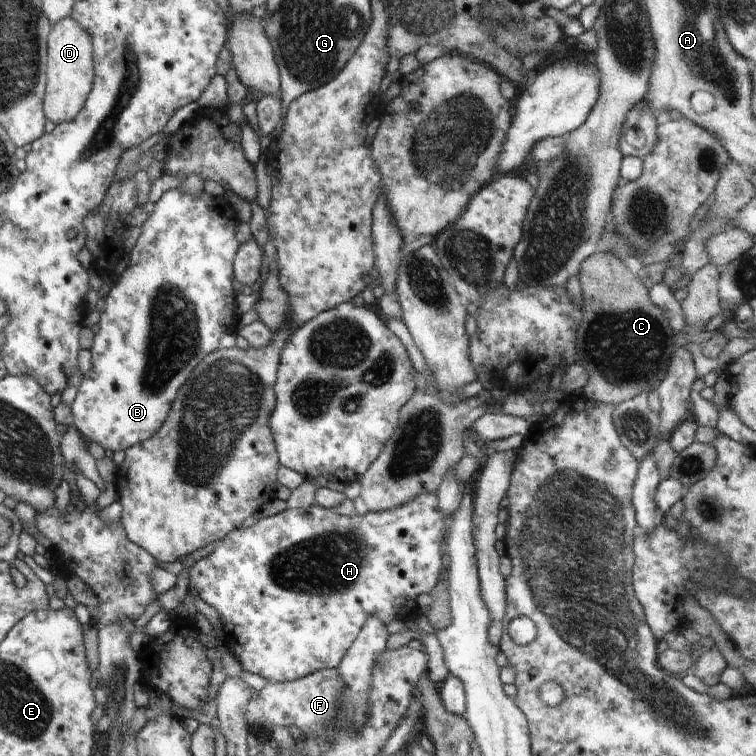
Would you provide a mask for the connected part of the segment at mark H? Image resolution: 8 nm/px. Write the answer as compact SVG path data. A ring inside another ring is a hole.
M426 492L418 498L404 502L390 510L369 510L364 516L353 514L352 516L340 516L330 509L311 505L308 508L286 509L276 516L261 518L248 522L245 526L230 532L213 551L196 563L189 570L190 587L206 604L214 608L220 615L221 641L224 646L232 652L244 671L264 677L270 682L289 682L309 676L323 669L334 669L340 665L346 652L352 647L354 640L358 637L364 622L370 616L376 616L382 624L390 624L394 620L406 621L420 617L422 609L418 606L416 598L420 594L429 594L430 590L438 584L444 575L445 555L444 538L448 520L446 514L438 510L436 493Z

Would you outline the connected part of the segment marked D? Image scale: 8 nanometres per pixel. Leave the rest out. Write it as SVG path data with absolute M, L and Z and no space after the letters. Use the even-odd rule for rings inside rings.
M71 17L52 25L47 39L46 89L43 110L46 120L56 125L74 120L86 103L93 88L91 36Z

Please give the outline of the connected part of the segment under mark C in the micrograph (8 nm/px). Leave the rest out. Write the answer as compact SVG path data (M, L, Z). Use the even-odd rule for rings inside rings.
M606 251L596 252L586 258L577 277L582 285L583 304L582 320L574 336L574 344L578 350L576 363L588 373L582 396L613 406L634 399L640 394L656 391L666 378L668 364L672 360L672 354L676 352L676 347L674 331L670 328L665 313L651 302L649 289L643 286L635 269Z

